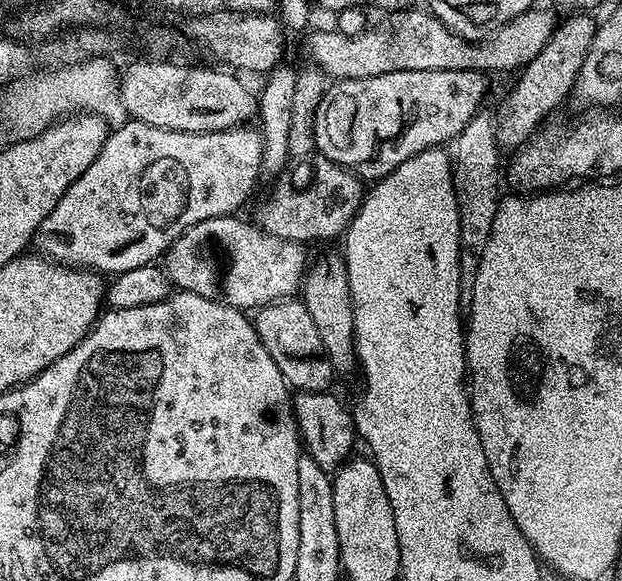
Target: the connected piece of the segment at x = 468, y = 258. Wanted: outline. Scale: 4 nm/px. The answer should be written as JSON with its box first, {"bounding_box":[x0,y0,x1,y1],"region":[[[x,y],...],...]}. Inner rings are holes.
{"bounding_box":[452,110,501,312],"region":[[[487,110],[479,111],[458,135],[453,148],[452,174],[454,176],[455,195],[458,200],[458,226],[461,228],[461,236],[459,237],[459,267],[461,268],[459,306],[465,312],[470,311],[472,306],[473,284],[476,283],[477,268],[480,267],[481,256],[484,255],[485,246],[488,244],[493,218],[500,203],[499,178],[501,182],[501,162],[499,166],[499,157],[501,157],[501,151],[496,142],[494,115]]]}

